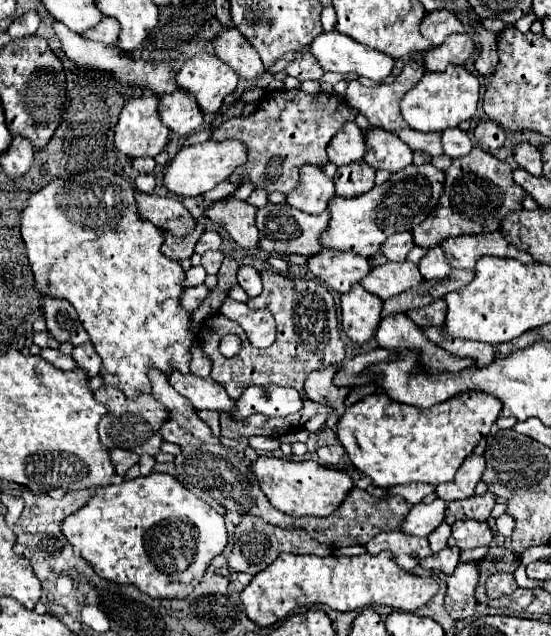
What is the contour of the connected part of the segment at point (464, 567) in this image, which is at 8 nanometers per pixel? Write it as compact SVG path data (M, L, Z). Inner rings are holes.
M464 562L464 564L458 564L456 572L448 575L443 572L436 571L436 575L442 578L447 584L446 602L444 602L444 608L446 612L454 618L454 620L460 620L460 618L470 618L476 614L476 586L478 586L478 578L480 578L480 572L476 570L478 562Z

